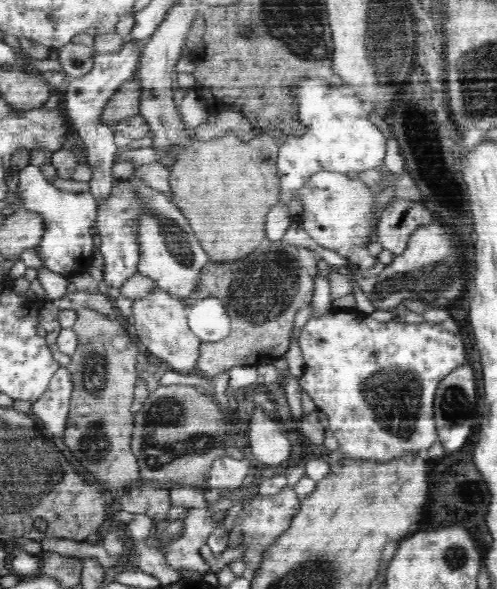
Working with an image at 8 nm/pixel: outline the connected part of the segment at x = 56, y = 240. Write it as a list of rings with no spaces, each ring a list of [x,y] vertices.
[[[28,164],[20,170],[17,187],[22,210],[32,210],[46,220],[46,231],[35,248],[38,257],[50,271],[71,279],[88,271],[95,240],[92,229],[96,224],[98,203],[88,191],[71,193],[52,185],[39,166]]]

